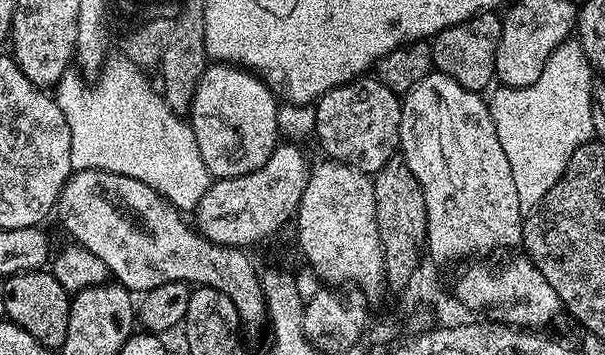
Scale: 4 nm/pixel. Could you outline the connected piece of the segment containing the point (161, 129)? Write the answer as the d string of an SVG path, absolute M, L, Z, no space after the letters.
M108 62L104 64L102 71L95 77L94 81L96 81L96 85L93 88L87 88L84 85L85 77L76 70L65 72L64 77L54 86L54 98L66 118L66 126L70 126L70 162L73 169L78 172L82 170L102 170L110 174L122 174L126 178L138 178L138 182L146 182L146 186L150 186L159 196L163 196L164 199L169 200L176 208L195 210L200 205L200 199L206 194L209 186L211 186L213 177L208 174L206 162L202 162L202 154L198 150L198 142L194 138L194 130L191 123L173 112L171 106L165 102L163 95L158 94L157 89L156 92L152 89L151 82L144 77L147 75L143 69L137 67L136 64L129 64L127 62L121 62L121 64L112 63Z

